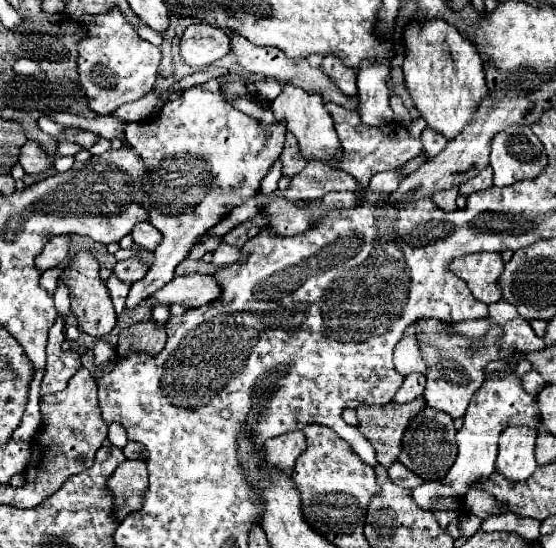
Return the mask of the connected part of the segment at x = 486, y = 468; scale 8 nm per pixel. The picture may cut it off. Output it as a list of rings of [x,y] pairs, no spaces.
[[[503,369],[489,373],[481,385],[481,389],[473,395],[473,401],[469,403],[469,409],[463,417],[463,429],[457,433],[457,445],[459,455],[451,471],[441,481],[443,485],[449,485],[461,499],[465,493],[477,483],[479,477],[489,475],[495,471],[495,457],[497,457],[497,443],[499,435],[509,425],[527,425],[537,427],[539,425],[539,409],[537,399],[533,395],[527,395],[521,379],[515,377],[513,369]]]

